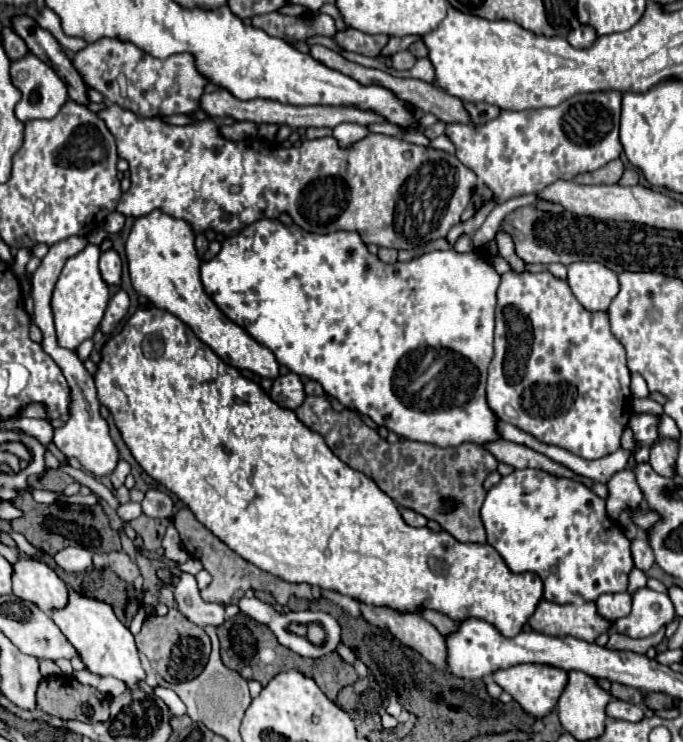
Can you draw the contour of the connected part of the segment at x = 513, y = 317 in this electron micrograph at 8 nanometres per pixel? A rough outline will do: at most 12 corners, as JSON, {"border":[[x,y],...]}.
{"border":[[552,272],[498,288],[488,406],[586,460],[620,448],[626,350]]}

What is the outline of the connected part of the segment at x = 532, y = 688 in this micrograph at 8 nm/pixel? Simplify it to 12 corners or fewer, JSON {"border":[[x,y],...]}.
{"border":[[528,664],[494,682],[538,718],[558,702],[568,674]]}

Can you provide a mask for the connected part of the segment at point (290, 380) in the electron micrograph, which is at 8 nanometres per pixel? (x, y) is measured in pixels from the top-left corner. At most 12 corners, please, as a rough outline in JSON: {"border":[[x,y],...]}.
{"border":[[288,372],[274,380],[270,396],[296,410],[304,400],[300,376]]}

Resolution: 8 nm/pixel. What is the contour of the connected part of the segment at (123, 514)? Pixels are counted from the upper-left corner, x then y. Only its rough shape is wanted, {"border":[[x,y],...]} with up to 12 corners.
{"border":[[128,502],[118,508],[120,518],[130,522],[142,514],[138,502]]}

